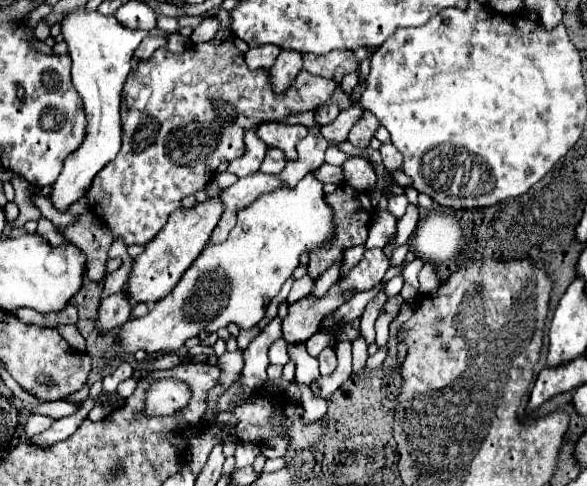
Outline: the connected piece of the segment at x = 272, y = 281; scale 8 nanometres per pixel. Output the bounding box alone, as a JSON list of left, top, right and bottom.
[103,174,335,360]

